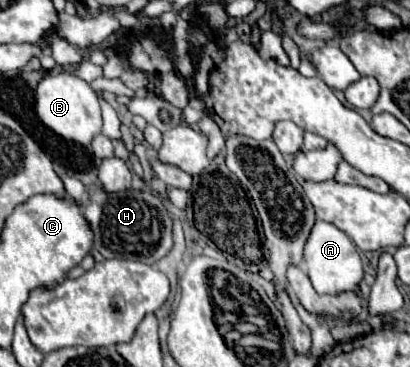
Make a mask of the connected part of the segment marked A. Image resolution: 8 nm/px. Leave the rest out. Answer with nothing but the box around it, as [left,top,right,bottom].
[300,220,364,294]

